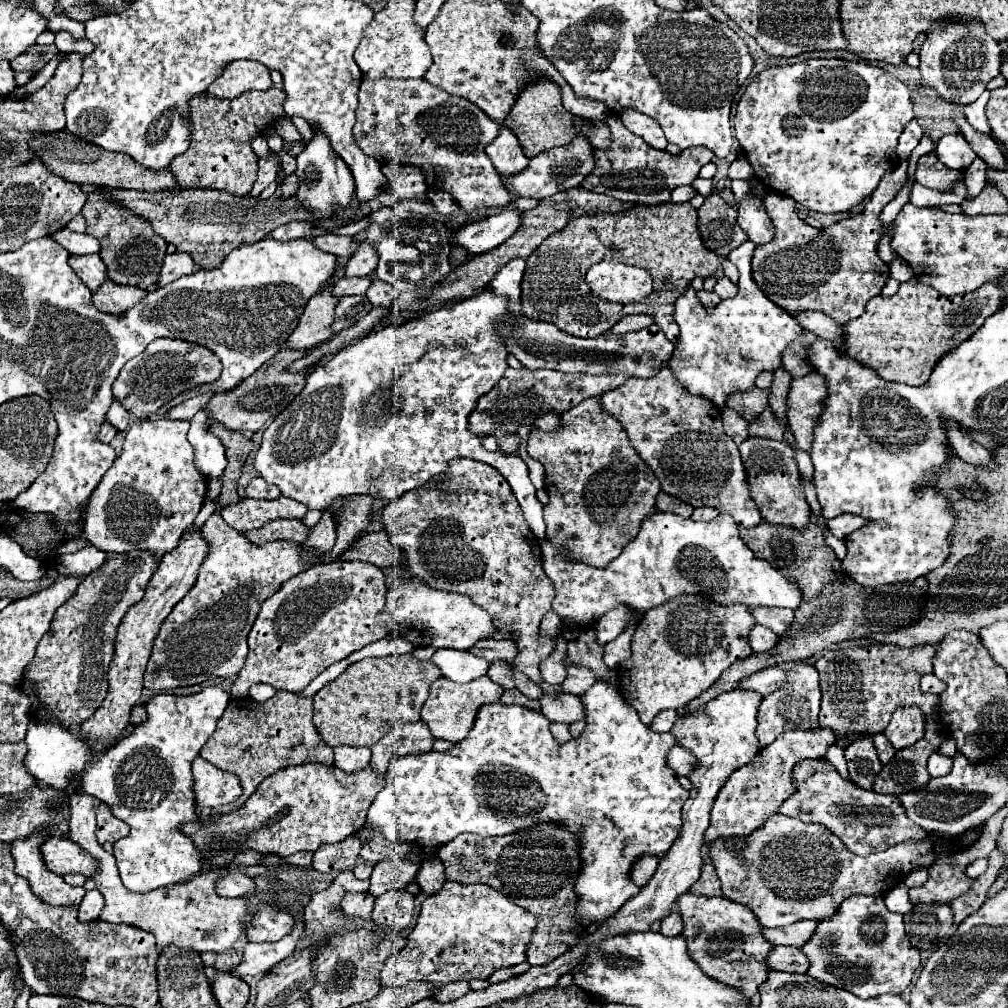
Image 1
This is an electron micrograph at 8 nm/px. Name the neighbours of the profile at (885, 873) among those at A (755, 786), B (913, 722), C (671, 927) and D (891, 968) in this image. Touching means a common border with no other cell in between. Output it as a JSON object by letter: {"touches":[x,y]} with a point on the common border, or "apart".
{"A":{"touches":[763,824]},"B":"apart","C":"apart","D":{"touches":[836,911]}}

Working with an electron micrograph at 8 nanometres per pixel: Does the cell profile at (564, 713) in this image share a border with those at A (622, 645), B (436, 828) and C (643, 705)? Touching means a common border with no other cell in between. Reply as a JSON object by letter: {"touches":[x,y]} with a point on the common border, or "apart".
{"A":"apart","B":{"touches":[582,706]},"C":"apart"}

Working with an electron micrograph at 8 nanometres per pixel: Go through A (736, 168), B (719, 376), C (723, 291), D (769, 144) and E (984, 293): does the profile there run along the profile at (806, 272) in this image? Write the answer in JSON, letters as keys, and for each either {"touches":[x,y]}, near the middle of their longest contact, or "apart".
{"A":"apart","B":{"touches":[763,291]},"C":"apart","D":{"touches":[881,178]},"E":{"touches":[864,310]}}

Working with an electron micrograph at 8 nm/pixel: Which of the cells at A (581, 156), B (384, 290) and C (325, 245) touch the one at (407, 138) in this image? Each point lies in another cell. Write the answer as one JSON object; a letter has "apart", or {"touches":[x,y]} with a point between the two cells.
{"A":{"touches":[506,188]},"B":"apart","C":"apart"}

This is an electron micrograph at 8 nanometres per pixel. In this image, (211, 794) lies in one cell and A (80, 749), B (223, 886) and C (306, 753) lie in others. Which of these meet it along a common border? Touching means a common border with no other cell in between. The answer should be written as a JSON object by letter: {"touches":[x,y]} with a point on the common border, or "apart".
{"A":{"touches":[192,783]},"B":"apart","C":{"touches":[223,769]}}

